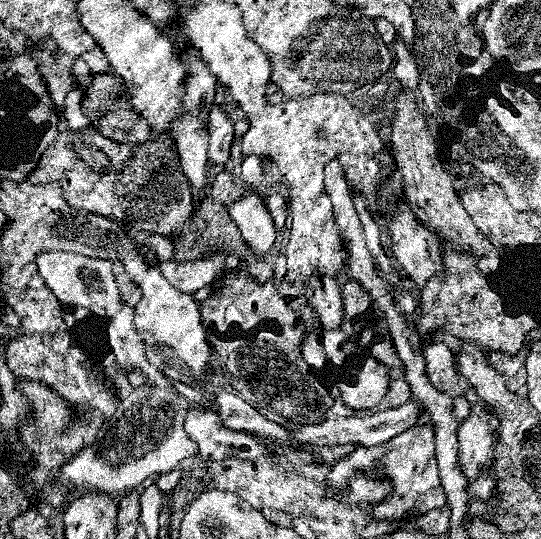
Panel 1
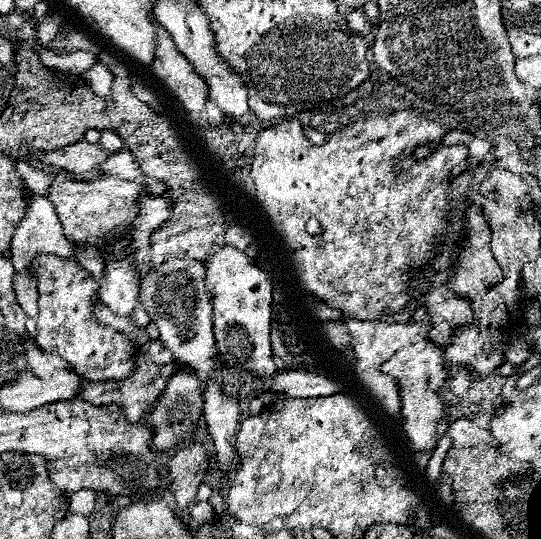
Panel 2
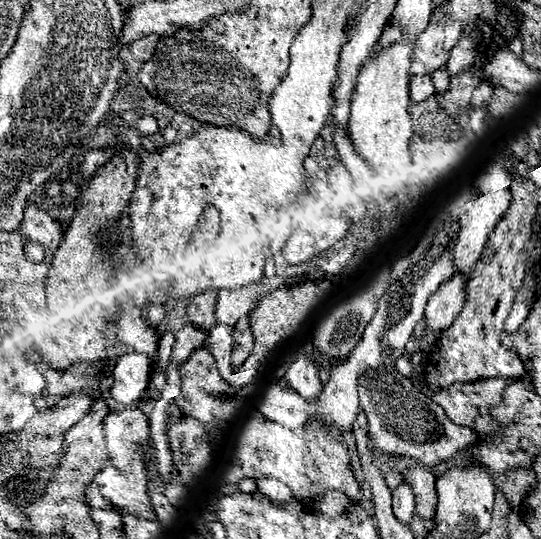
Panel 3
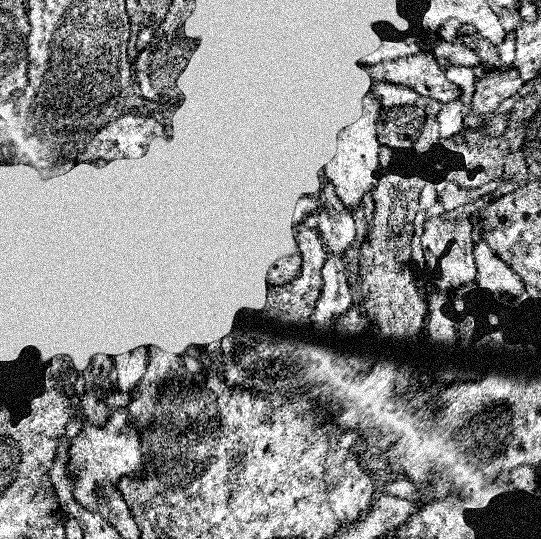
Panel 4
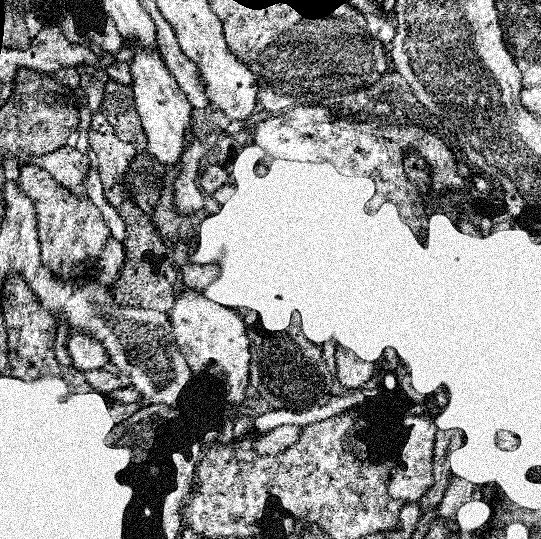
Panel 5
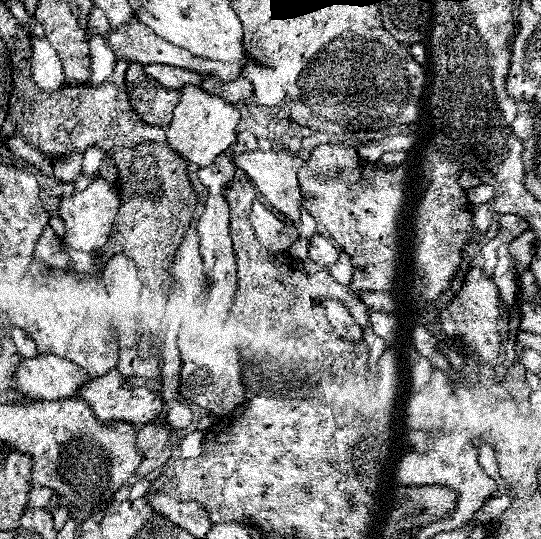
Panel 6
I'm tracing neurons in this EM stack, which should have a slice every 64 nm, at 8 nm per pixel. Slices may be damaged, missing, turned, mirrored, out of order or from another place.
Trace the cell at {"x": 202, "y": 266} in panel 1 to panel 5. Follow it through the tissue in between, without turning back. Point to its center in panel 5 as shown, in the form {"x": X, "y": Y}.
{"x": 199, "y": 277}

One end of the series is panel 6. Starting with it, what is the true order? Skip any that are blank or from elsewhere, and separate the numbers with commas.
6, 4, 2, 5, 3, 1

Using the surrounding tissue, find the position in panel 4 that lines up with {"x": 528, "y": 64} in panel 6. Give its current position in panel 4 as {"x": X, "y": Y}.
{"x": 11, "y": 52}

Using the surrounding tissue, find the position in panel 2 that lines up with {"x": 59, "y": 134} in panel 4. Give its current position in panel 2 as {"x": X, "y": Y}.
{"x": 472, "y": 99}

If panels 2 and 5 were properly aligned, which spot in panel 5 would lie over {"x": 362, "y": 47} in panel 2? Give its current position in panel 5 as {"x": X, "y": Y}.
{"x": 383, "y": 48}

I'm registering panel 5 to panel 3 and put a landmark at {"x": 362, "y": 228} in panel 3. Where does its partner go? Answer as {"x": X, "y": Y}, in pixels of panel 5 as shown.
{"x": 206, "y": 200}

